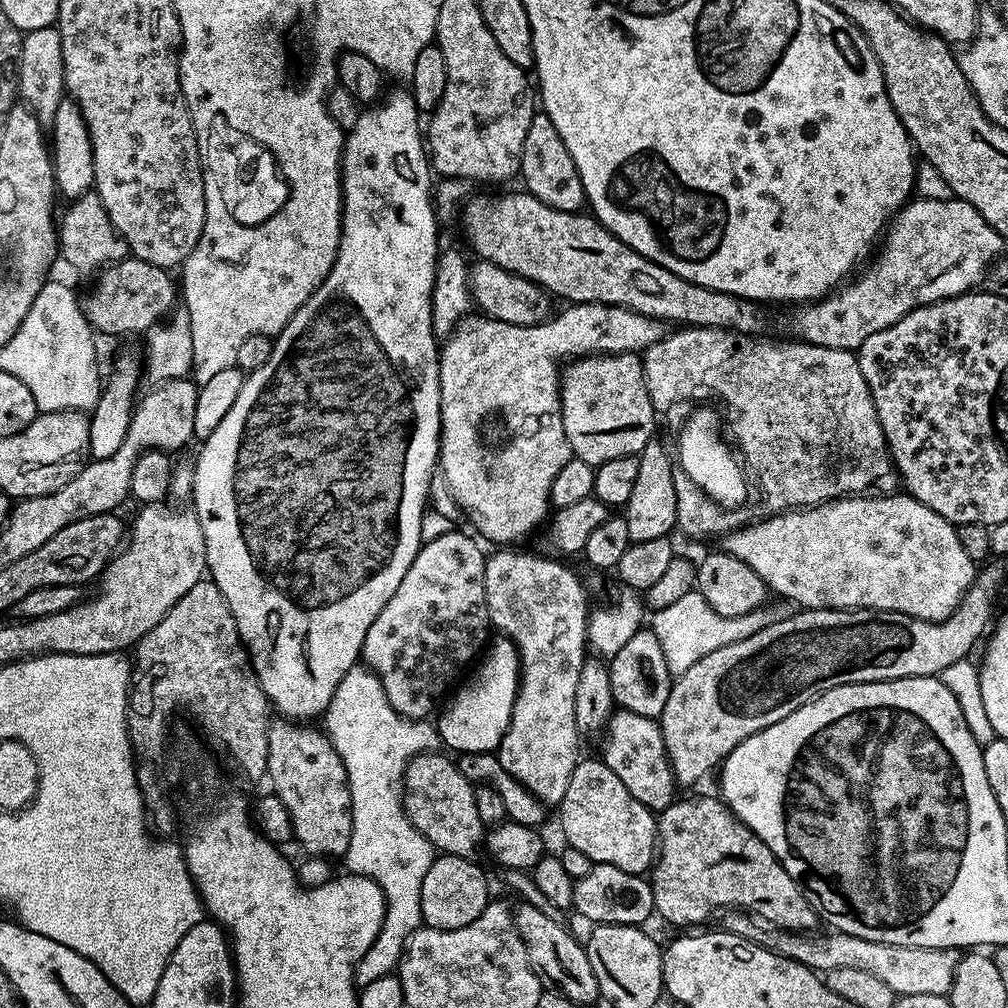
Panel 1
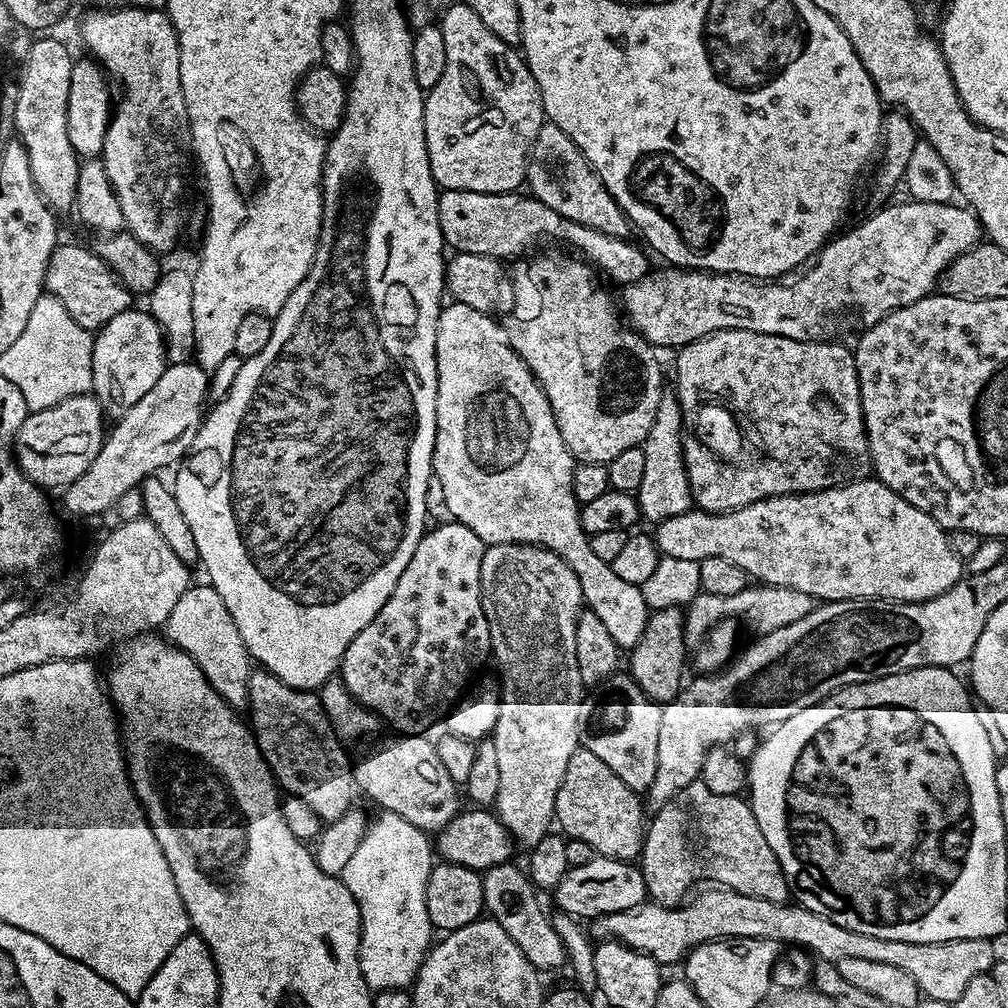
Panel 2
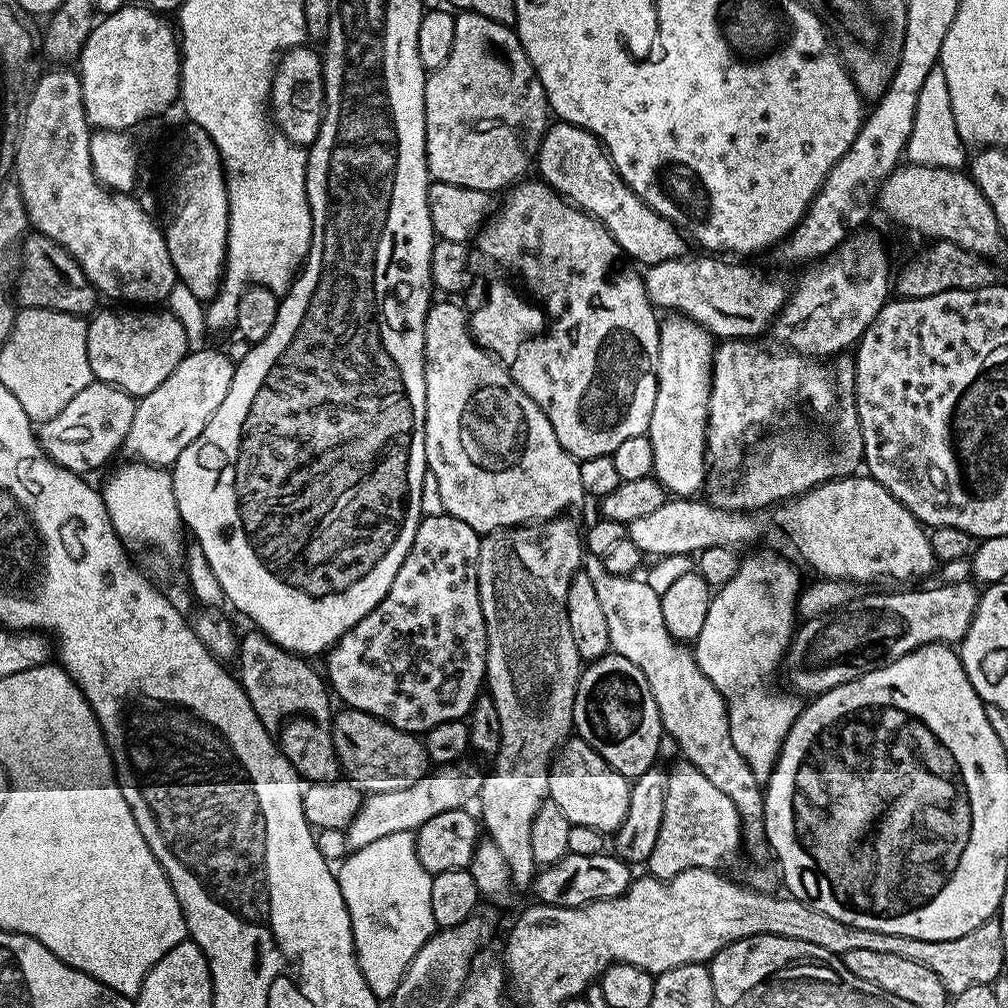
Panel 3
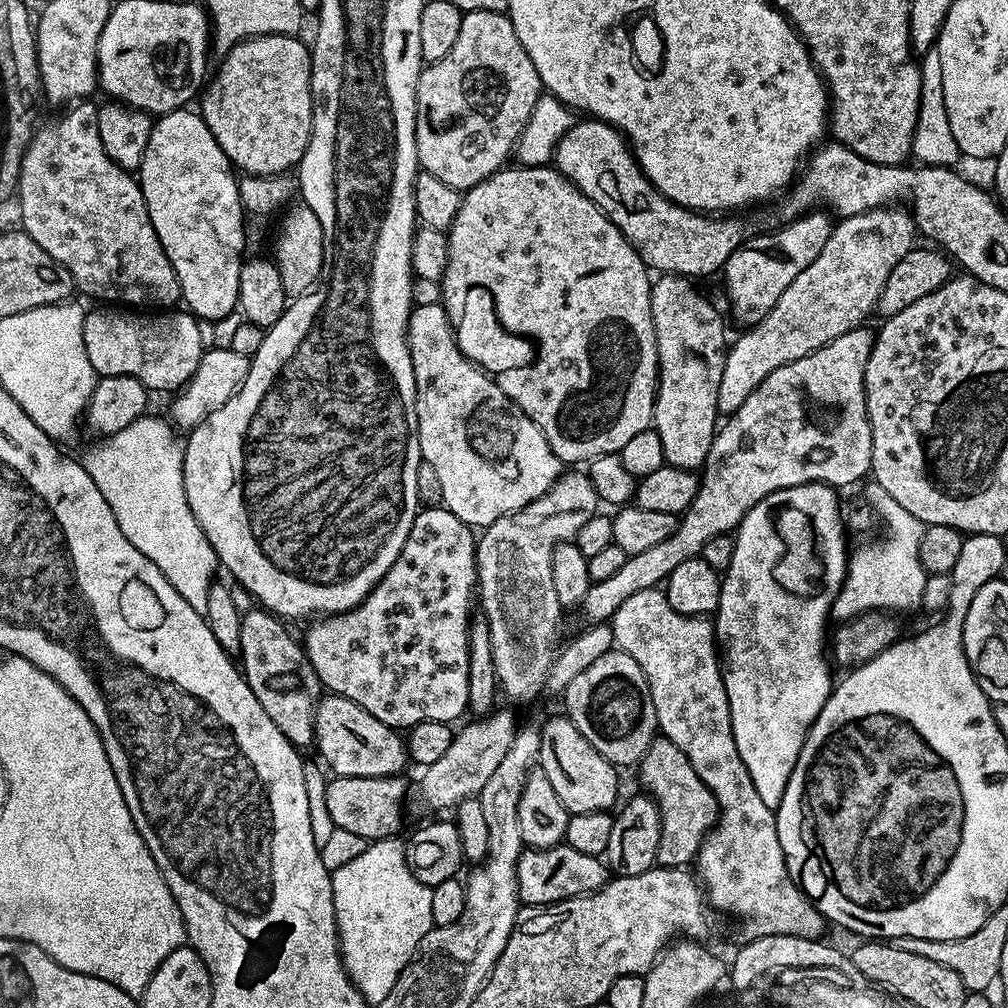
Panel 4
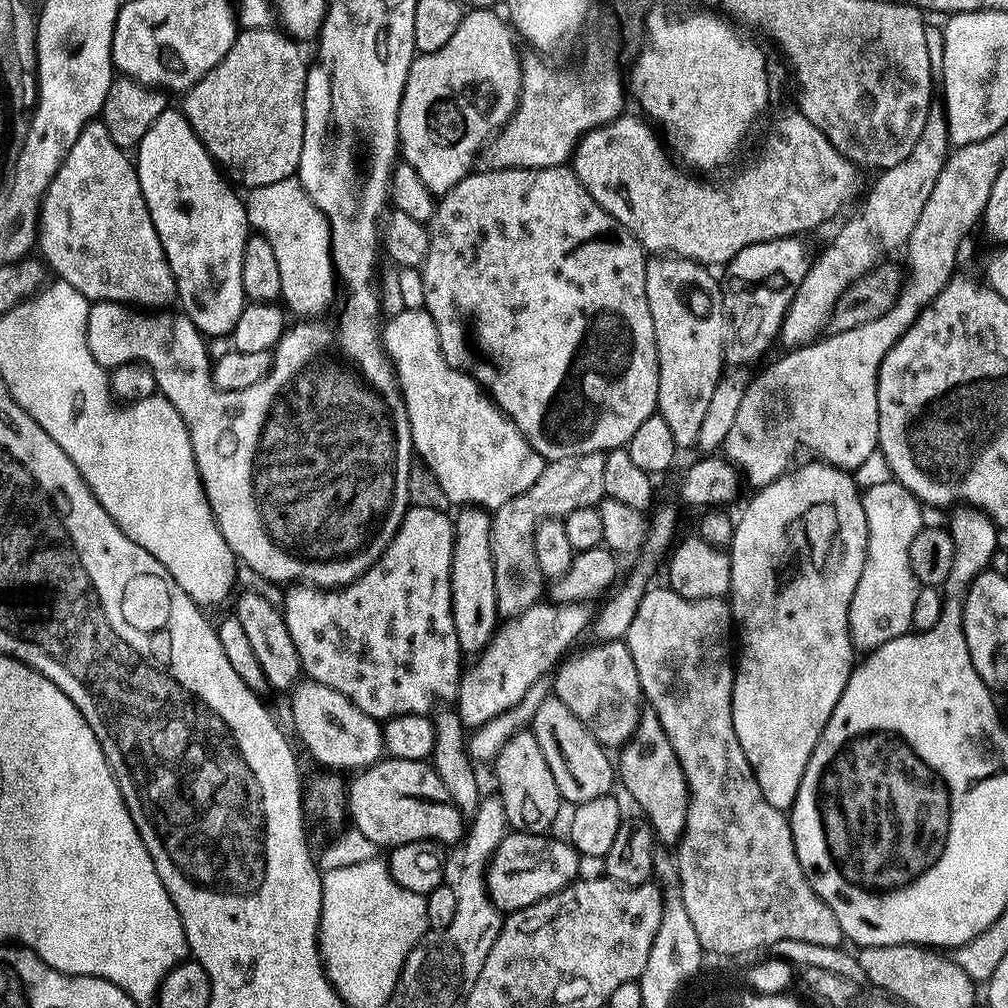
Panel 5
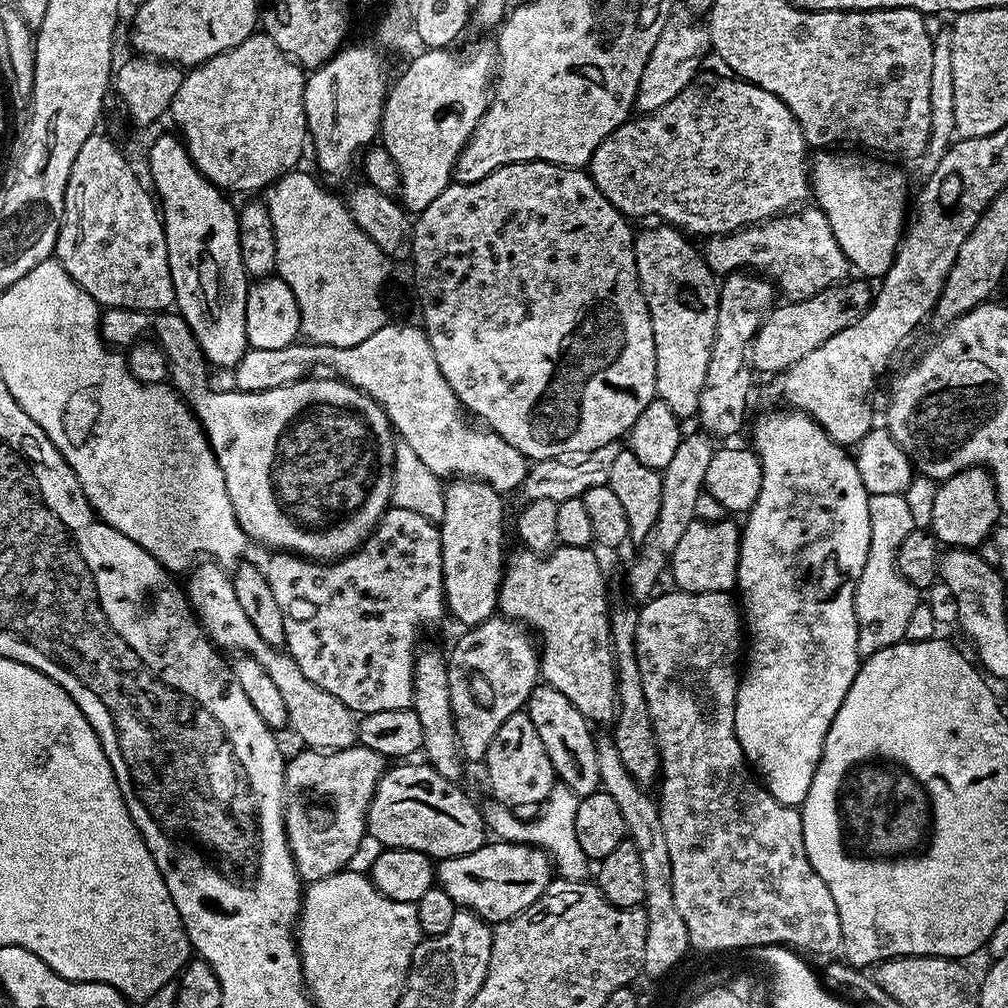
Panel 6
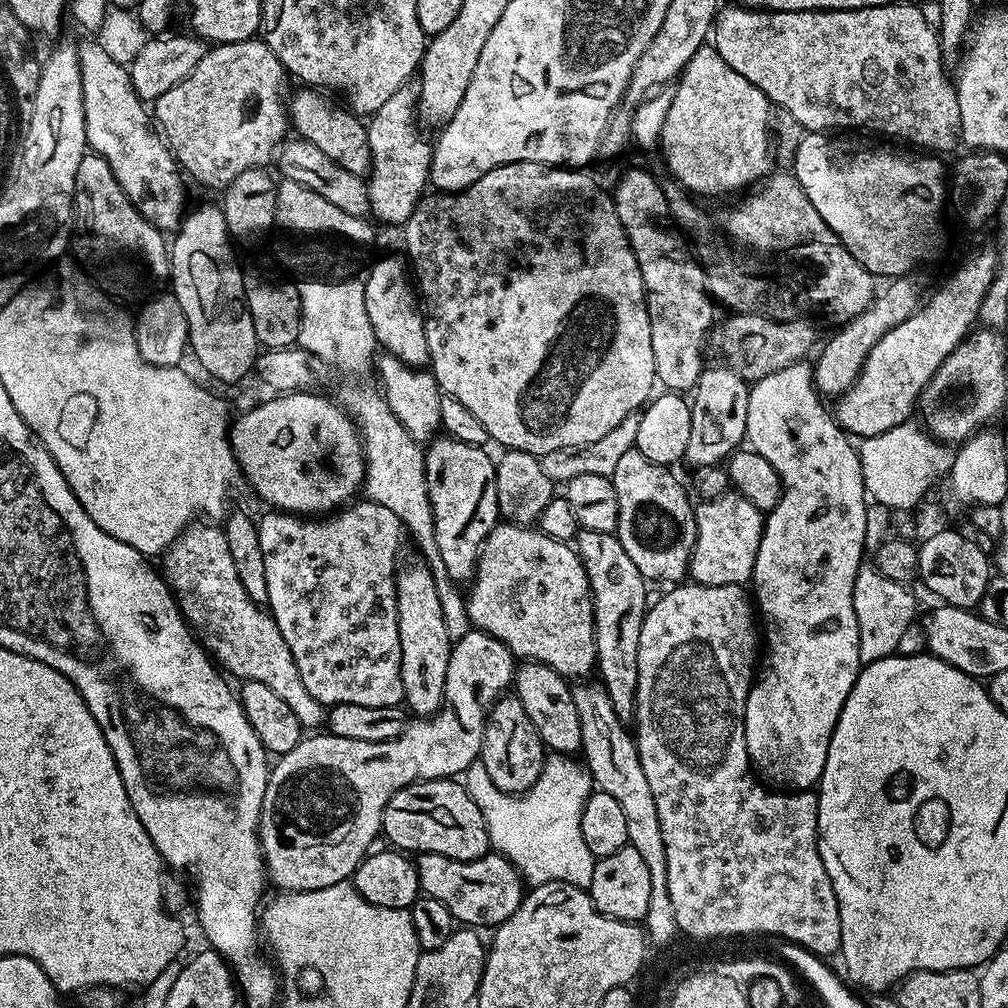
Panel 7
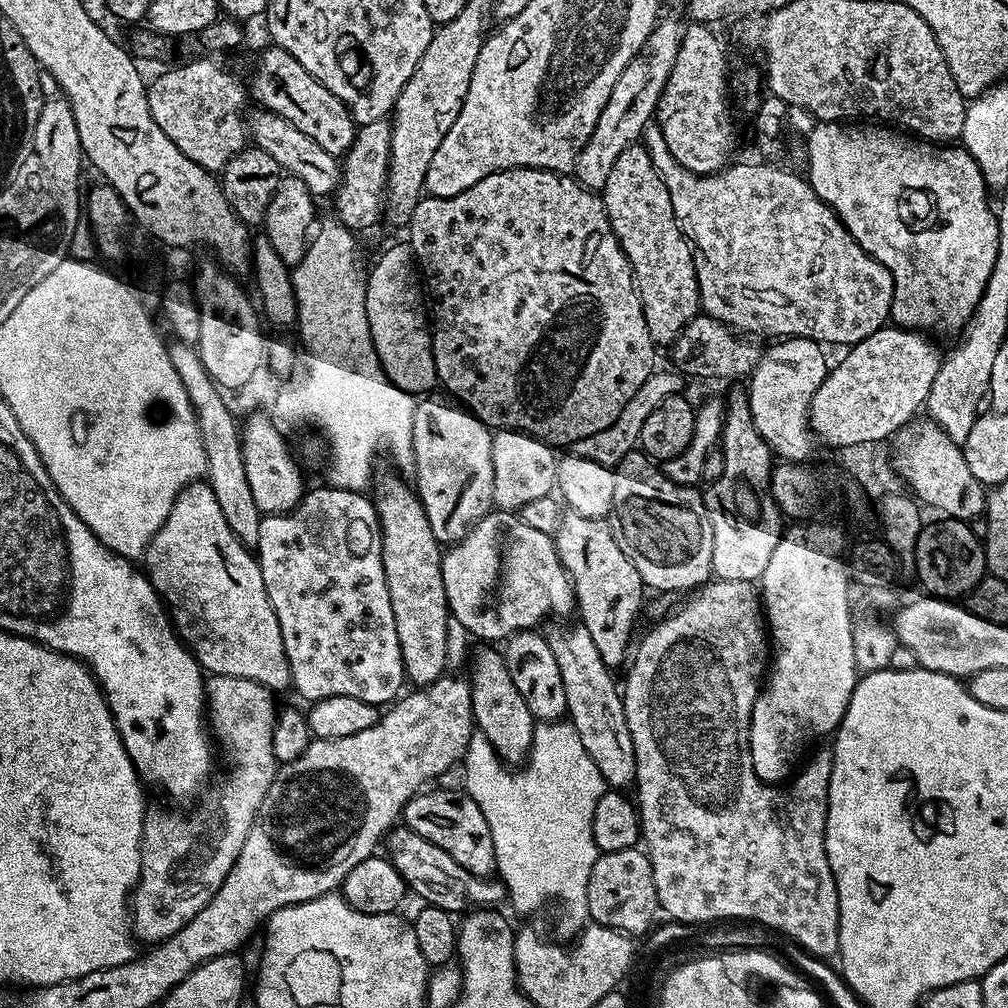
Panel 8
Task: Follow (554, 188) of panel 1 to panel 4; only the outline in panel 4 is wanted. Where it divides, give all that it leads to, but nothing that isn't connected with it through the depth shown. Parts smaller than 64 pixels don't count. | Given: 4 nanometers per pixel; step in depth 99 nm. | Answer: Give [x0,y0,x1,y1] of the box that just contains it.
[556,120,750,278]

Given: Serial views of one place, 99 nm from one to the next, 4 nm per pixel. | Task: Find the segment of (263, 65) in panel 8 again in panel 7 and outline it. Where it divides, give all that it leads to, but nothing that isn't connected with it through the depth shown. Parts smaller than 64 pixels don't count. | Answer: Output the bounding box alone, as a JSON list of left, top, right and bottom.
[286,86,372,177]

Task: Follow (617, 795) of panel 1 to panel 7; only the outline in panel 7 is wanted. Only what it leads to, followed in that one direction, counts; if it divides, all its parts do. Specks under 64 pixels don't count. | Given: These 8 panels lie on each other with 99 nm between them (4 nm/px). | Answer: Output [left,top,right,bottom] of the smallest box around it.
[514,662,582,754]

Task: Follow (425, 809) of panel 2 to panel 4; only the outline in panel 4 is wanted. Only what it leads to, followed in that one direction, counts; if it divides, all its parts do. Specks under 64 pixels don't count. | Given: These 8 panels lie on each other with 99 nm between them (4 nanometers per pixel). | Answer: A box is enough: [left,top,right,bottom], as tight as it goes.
[314,694,409,776]

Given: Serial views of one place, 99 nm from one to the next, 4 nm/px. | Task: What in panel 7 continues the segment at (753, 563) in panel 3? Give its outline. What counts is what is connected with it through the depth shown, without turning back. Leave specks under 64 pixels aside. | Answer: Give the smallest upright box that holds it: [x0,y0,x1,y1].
[744,362,862,790]

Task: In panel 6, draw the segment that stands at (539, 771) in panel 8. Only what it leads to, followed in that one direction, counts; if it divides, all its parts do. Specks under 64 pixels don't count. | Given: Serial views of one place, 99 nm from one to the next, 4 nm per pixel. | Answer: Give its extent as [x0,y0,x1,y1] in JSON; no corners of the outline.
[483,782,590,880]

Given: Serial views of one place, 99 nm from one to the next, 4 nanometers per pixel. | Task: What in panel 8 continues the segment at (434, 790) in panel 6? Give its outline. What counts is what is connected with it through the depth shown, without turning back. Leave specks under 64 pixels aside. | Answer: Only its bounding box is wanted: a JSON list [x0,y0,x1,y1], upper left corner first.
[402,788,496,877]

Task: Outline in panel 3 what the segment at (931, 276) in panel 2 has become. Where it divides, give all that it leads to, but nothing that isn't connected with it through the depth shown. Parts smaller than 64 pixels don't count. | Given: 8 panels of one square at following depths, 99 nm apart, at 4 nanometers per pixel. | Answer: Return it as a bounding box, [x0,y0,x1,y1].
[642,254,790,340]

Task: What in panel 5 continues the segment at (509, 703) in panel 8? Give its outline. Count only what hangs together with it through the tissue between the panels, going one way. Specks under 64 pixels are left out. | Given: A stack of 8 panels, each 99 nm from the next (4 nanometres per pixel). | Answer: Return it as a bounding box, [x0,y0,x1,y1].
[494,730,562,836]

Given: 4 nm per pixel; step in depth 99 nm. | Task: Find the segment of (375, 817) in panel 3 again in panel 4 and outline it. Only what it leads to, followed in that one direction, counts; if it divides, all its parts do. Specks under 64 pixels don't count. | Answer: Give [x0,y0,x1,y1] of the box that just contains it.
[420,710,518,809]

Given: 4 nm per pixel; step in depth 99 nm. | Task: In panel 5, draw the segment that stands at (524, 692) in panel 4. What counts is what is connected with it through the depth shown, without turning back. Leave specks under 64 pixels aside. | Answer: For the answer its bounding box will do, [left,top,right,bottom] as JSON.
[492,452,606,618]

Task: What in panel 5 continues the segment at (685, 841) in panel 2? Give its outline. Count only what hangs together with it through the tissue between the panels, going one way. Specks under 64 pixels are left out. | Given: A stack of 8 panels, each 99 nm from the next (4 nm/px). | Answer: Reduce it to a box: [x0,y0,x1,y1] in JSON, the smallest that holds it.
[614,708,688,846]

